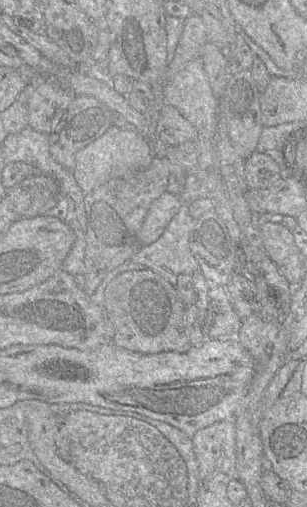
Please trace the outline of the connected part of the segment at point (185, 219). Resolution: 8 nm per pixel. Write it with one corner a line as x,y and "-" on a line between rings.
184,203
177,214
171,219
163,234
154,243
141,246
136,254
130,259
136,264
140,264
144,269
162,276
164,279
175,285
180,274
194,274
199,272
199,264
194,257
190,245
190,234
194,229
197,219
189,213
189,204

